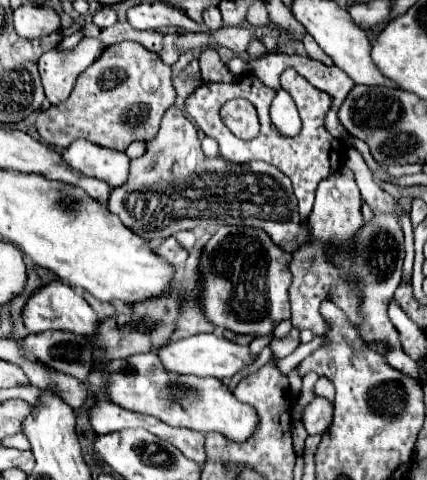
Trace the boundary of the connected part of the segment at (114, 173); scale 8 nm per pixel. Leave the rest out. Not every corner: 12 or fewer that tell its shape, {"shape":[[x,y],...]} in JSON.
{"shape":[[73,140],[63,160],[85,176],[121,186],[125,152]]}

